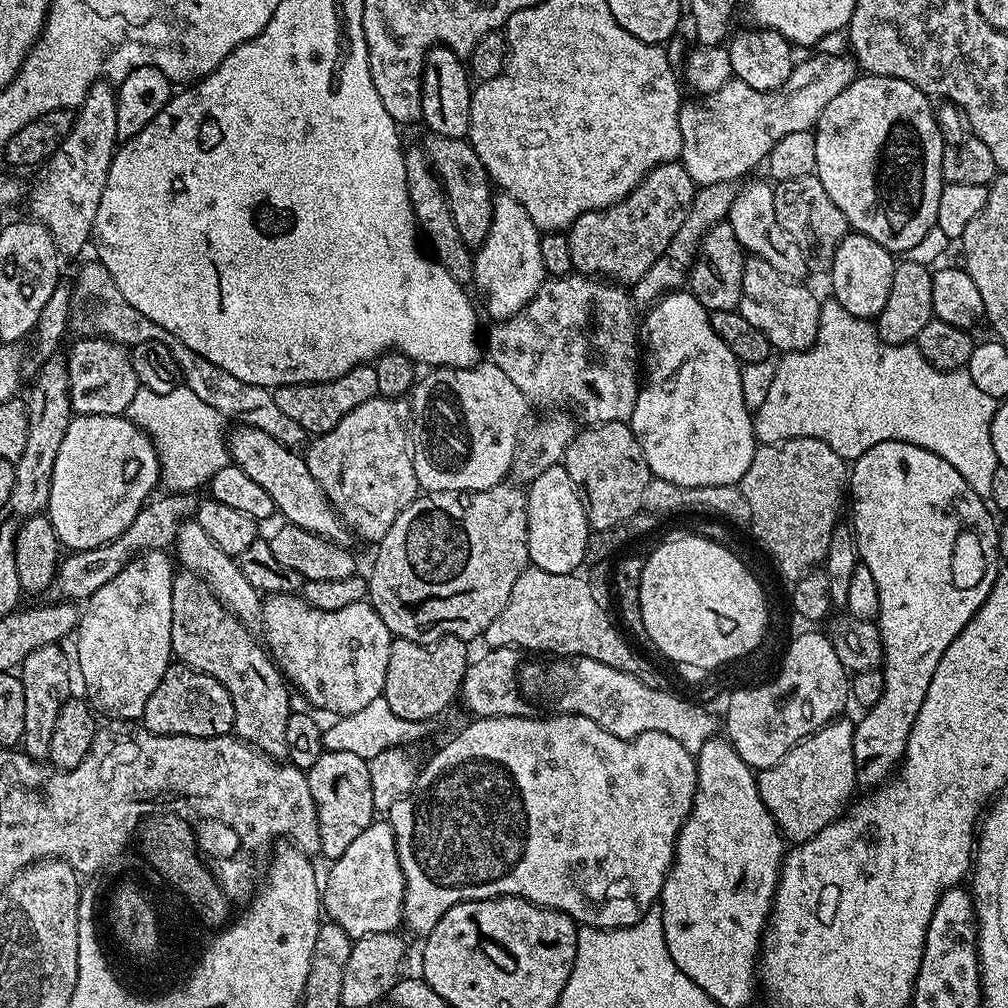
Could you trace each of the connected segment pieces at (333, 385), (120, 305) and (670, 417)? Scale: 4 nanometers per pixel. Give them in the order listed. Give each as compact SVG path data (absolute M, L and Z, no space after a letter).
M371 363L359 364L354 370L347 372L337 380L327 380L317 384L283 384L272 392L274 402L289 418L294 418L305 433L319 434L334 430L354 406L362 406L370 398L378 395L378 374Z
M99 262L84 264L80 273L74 276L72 286L72 301L69 308L68 326L77 337L103 336L105 340L112 340L116 344L131 346L138 342L150 342L151 340L163 341L165 332L162 326L152 324L146 314L138 314L126 298L122 298L122 290L114 286L114 278L110 278L110 270Z
M690 290L668 292L651 305L647 312L648 317L642 320L642 340L648 343L646 379L636 396L630 427L638 446L642 446L642 454L646 454L646 462L653 477L687 488L739 485L746 470L750 470L750 462L758 447L756 431L752 429L754 416L742 398L740 361L730 346L726 346L726 342L714 334L708 309L702 306L702 302L698 302Z

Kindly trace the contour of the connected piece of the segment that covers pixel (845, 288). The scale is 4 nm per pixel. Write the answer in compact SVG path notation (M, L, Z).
M855 230L849 231L832 259L831 299L841 304L854 318L875 321L882 314L882 306L886 306L886 298L890 298L890 286L897 263L897 257L878 246L874 238L866 238Z

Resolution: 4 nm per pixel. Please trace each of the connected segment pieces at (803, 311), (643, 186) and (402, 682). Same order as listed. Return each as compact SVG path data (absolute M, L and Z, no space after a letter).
M749 255L742 270L742 298L738 311L750 326L762 330L772 343L773 349L781 353L801 352L816 340L821 301L803 283L788 280L770 262Z
M679 162L658 164L640 180L631 194L608 208L579 216L567 229L572 267L577 273L631 286L662 258L678 226L686 222L698 185Z
M445 636L433 650L427 644L410 642L409 640L393 639L390 646L390 663L386 665L386 682L384 683L384 698L390 704L390 709L398 718L411 720L436 720L439 712L444 712L460 695L460 687L470 663L469 645L459 640L457 636Z

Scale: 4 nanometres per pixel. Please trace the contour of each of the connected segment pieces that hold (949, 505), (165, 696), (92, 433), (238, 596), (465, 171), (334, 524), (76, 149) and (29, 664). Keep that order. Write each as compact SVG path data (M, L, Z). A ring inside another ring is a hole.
M897 440L870 446L870 450L851 465L850 504L851 500L850 523L856 533L856 548L878 586L878 627L884 647L884 690L878 702L863 713L864 717L855 721L854 730L857 785L864 790L875 790L899 769L910 730L918 718L918 710L922 710L922 698L926 698L926 690L930 690L930 678L934 678L934 670L938 670L946 646L962 634L966 622L970 622L982 602L986 602L1000 573L1002 557L998 524L992 521L993 513L985 497L970 490L966 478L962 478L946 458L938 458L938 454L930 450Z
M173 662L168 665L158 690L150 694L142 717L144 727L163 736L193 736L210 738L227 736L234 729L234 702L222 682L210 678L210 674L199 672L186 664Z
M94 414L87 417L86 424L88 428L76 426L69 430L66 438L62 438L62 446L58 446L58 458L54 458L50 498L46 509L47 518L54 526L54 534L65 549L73 552L85 552L118 538L144 509L155 493L152 491L156 484L158 488L161 483L160 456L150 437L127 415Z
M189 518L181 524L176 531L174 541L175 559L179 567L185 572L192 572L199 580L204 580L210 586L210 590L226 605L243 624L249 626L259 625L262 620L262 594L250 582L246 582L246 574L242 574L239 563L233 557L228 556L218 546L214 546L213 540L207 536L206 530L198 526L195 518Z
M428 134L425 137L422 147L433 170L439 176L440 183L444 185L454 226L458 226L462 242L466 242L469 248L475 250L482 242L486 242L486 234L490 234L494 185L488 178L488 171L482 166L478 154L467 139L435 134Z
M243 426L235 430L237 432L230 436L231 463L246 470L246 474L250 474L250 478L254 478L254 482L258 482L258 486L262 486L266 494L270 494L277 513L281 517L284 515L283 519L287 523L302 530L310 530L322 538L333 540L335 544L347 545L349 529L333 510L322 486L314 482L314 474L310 474L307 459L299 451L282 446L282 442L270 438L270 434L262 430Z
M108 82L95 84L86 94L74 116L70 134L56 147L56 153L49 156L46 163L39 169L40 177L36 185L30 188L26 196L26 205L31 215L52 236L56 243L56 251L61 257L76 256L84 247L89 247L92 240L94 218L98 218L98 202L102 202L102 190L106 190L106 178L110 170L110 162L116 154L118 141L118 106L113 85Z
M60 644L38 646L38 650L26 654L26 658L20 663L18 669L24 695L24 713L22 714L24 732L20 736L20 744L27 756L41 762L48 760L50 738L54 734L54 726L58 722L58 713L62 710L64 703L73 695L74 668L70 663L69 653L67 656L62 649Z

